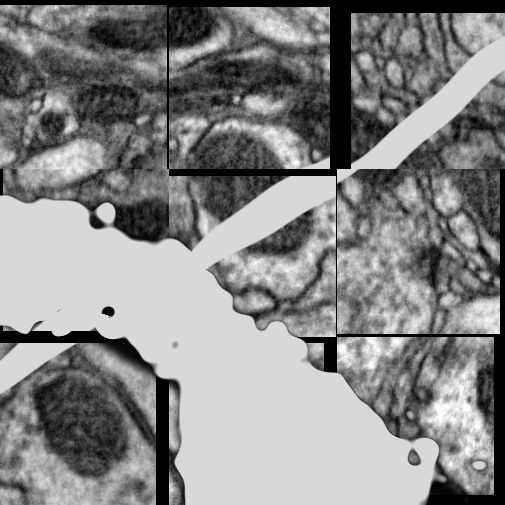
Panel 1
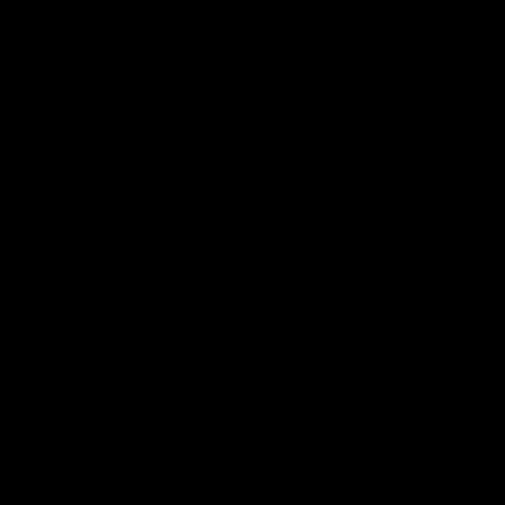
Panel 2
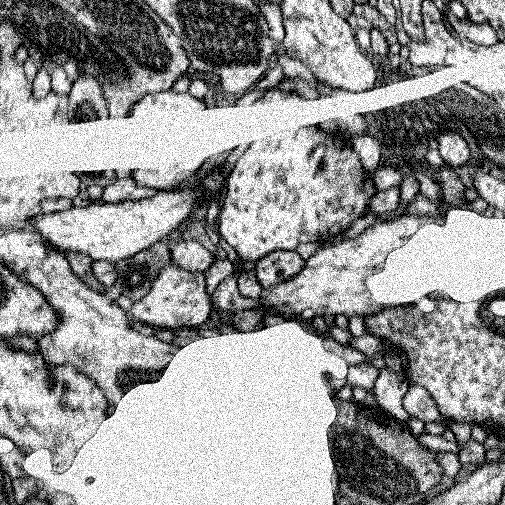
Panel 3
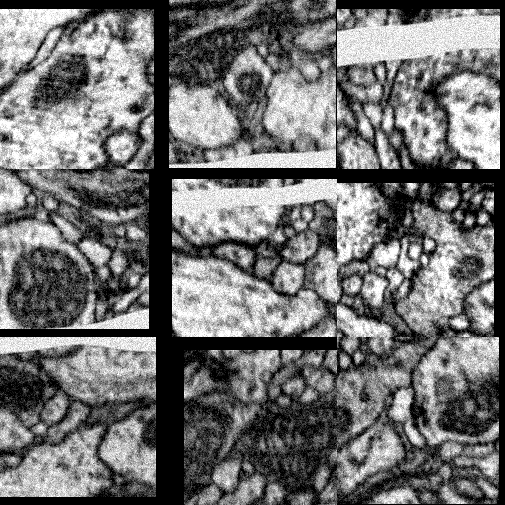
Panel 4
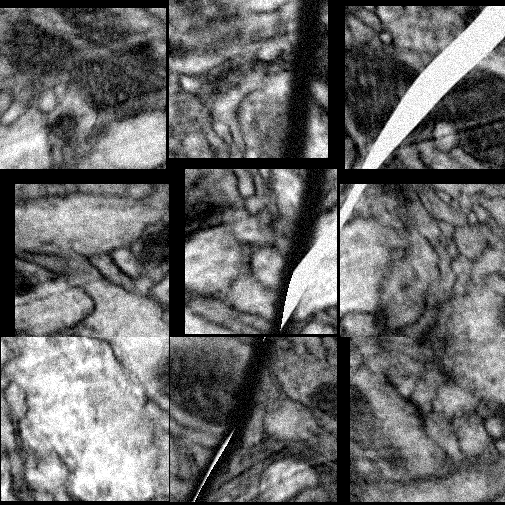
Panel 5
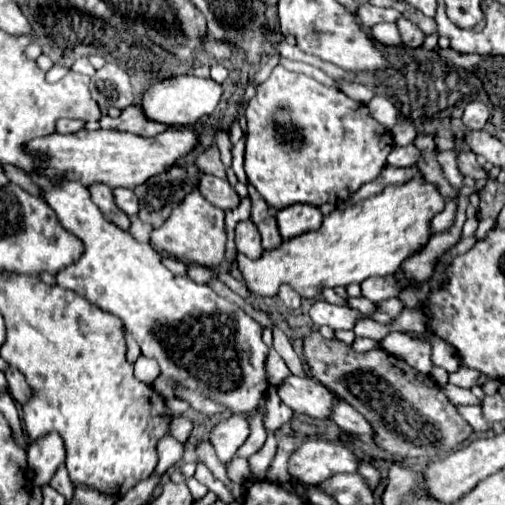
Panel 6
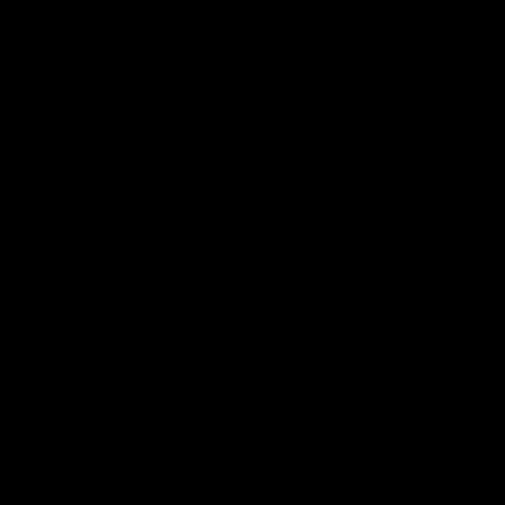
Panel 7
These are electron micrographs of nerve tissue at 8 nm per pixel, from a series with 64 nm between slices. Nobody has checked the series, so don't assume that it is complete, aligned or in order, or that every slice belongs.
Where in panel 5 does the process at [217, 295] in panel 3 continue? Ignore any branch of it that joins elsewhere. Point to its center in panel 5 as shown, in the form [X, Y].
[270, 267]

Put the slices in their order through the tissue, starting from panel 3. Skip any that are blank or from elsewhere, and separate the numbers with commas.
3, 6, 5, 4, 1

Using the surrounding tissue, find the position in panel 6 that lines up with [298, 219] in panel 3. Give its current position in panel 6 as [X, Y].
[326, 171]

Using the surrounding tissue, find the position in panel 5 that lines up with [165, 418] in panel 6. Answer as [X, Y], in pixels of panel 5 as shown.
[156, 449]

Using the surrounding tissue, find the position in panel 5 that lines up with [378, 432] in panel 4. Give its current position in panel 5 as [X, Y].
[291, 407]

